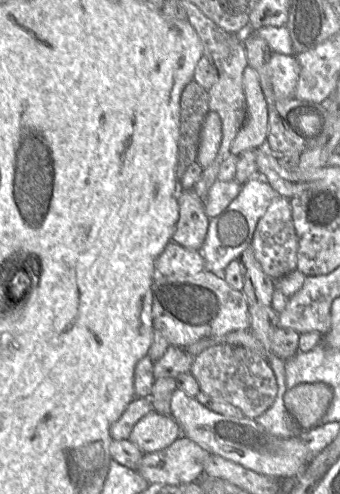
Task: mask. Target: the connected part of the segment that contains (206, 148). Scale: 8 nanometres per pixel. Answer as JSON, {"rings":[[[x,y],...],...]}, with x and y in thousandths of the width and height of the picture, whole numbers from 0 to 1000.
{"rings":[[[612,225],[588,265],[579,328],[597,342],[632,324],[653,283],[653,247],[629,225]]]}

